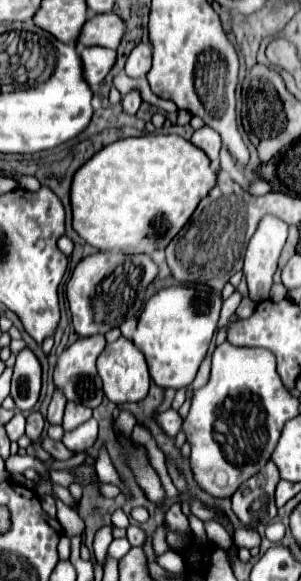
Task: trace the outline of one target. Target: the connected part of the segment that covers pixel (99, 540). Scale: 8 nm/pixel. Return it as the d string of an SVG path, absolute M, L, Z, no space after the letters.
M110 524L110 526L102 526L102 528L96 532L96 536L94 536L92 548L94 548L94 558L96 558L98 564L104 564L108 546L110 546L110 542L114 540L114 538L112 538L112 528L114 528L112 524Z

